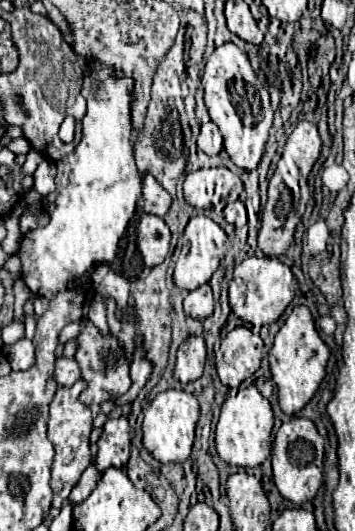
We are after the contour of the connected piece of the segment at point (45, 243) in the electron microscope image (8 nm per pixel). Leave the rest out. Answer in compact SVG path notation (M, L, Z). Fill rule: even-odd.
M96 59L88 61L82 85L82 95L86 97L82 139L66 159L56 163L56 191L44 199L50 223L26 233L18 251L22 279L38 297L50 299L96 263L112 263L118 253L118 241L134 217L138 197L142 197L142 179L138 177L132 149L132 89L132 77L118 77L112 67L104 67Z

